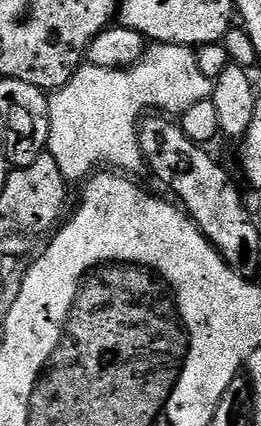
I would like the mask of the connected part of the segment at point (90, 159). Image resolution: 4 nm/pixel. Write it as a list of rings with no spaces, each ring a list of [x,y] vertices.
[[[149,44],[138,64],[131,65],[128,69],[107,69],[85,63],[77,69],[70,83],[48,97],[50,135],[46,151],[54,159],[54,163],[58,163],[58,171],[62,171],[64,180],[69,183],[83,182],[105,167],[136,175],[139,169],[145,168],[138,136],[138,126],[145,114],[149,111],[163,111],[168,115],[185,113],[194,102],[211,98],[213,84],[209,77],[202,75],[196,62],[196,54],[187,45]]]

